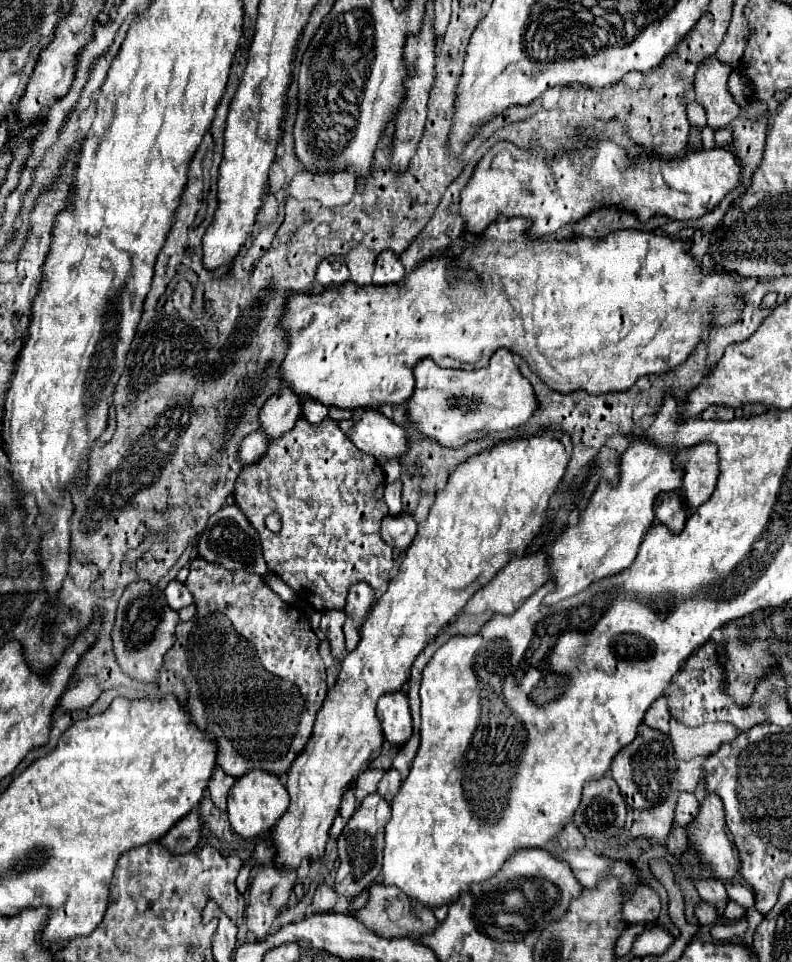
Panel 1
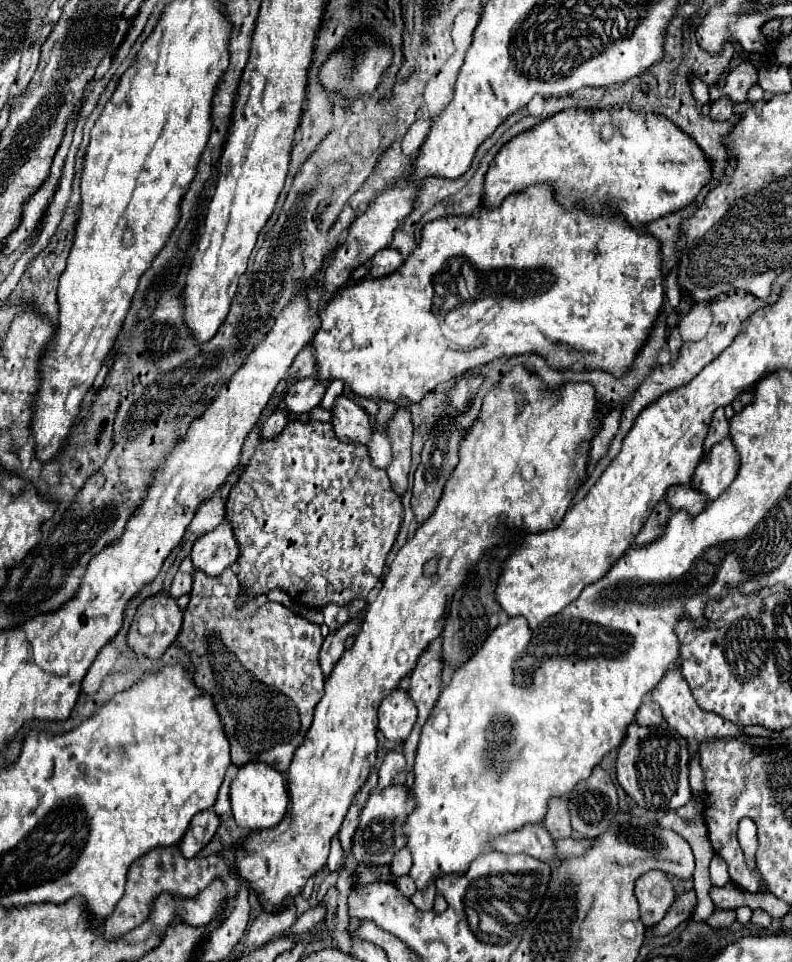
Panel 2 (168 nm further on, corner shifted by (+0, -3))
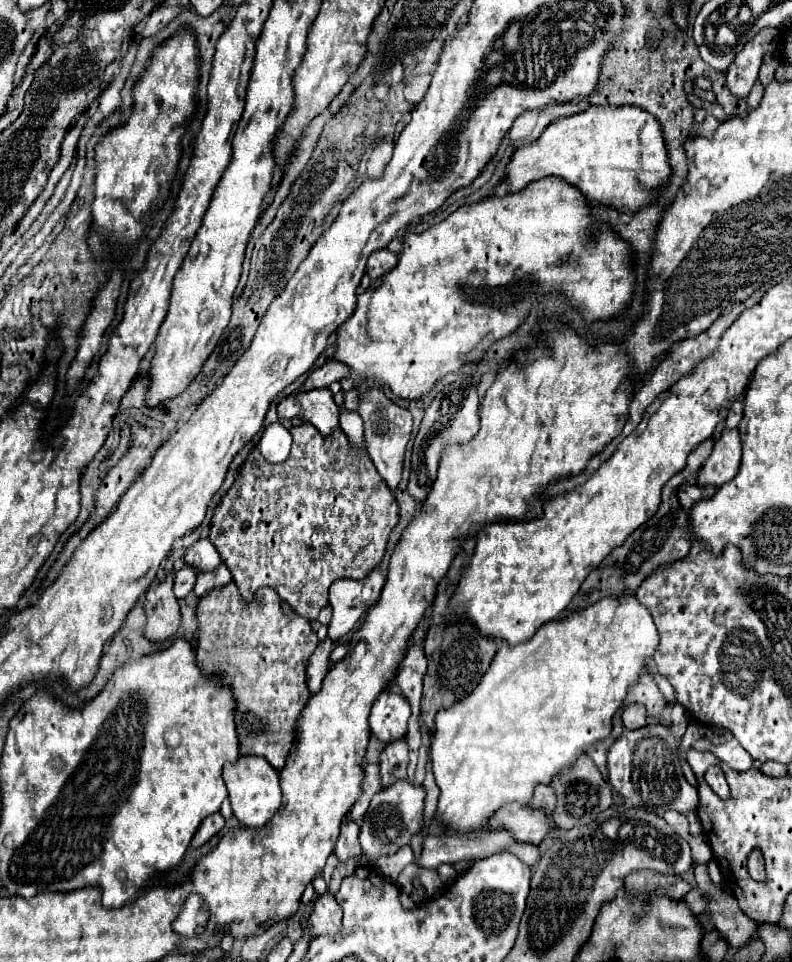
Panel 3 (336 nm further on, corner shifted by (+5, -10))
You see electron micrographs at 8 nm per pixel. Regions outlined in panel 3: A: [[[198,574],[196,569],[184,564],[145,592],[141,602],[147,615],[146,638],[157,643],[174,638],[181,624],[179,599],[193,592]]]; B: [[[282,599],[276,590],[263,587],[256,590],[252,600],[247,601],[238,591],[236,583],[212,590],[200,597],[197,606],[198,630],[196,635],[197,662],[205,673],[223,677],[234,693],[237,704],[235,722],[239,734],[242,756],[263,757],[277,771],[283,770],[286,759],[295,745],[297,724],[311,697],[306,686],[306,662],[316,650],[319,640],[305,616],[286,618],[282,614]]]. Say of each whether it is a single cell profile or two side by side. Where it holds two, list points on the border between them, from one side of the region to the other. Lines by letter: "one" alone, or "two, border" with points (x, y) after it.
A: two, border (175, 572), (172, 590), (178, 599)
B: one

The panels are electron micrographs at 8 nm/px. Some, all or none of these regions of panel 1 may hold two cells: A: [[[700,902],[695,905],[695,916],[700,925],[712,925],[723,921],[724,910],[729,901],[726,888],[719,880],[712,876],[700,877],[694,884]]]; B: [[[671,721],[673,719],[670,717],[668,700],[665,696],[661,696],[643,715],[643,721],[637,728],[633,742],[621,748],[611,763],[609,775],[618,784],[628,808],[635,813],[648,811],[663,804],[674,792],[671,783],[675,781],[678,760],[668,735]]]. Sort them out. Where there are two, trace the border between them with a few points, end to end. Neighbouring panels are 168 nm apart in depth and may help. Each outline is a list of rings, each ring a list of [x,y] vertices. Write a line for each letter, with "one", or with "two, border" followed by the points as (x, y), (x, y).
A: two, border (700, 899), (702, 898), (710, 903), (717, 910), (717, 914), (722, 920)
B: two, border (642, 723), (655, 729), (667, 734)

